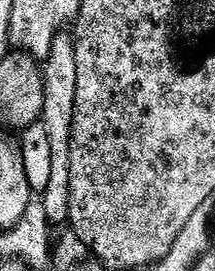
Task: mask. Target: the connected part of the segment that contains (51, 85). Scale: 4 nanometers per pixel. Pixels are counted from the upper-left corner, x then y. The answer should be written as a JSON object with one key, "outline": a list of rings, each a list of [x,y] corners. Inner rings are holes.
{"outline":[[[68,33],[55,36],[43,59],[43,112],[41,123],[51,140],[51,171],[47,188],[41,192],[41,203],[51,226],[64,225],[70,210],[71,124],[75,116],[75,88],[79,85],[79,68],[75,68],[75,44]]]}

